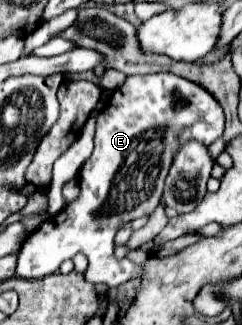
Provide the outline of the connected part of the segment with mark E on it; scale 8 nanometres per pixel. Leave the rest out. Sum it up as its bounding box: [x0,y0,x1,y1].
[17,72,225,288]

